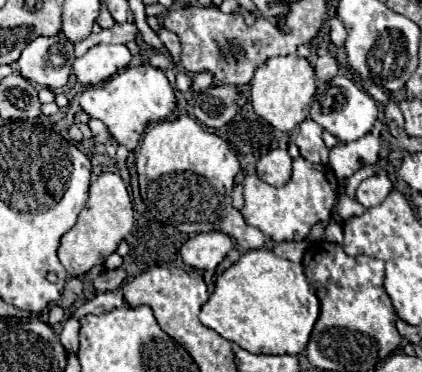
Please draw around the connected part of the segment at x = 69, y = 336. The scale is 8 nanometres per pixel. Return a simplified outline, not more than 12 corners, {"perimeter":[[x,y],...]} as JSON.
{"perimeter":[[80,319],[62,325],[60,343],[70,355],[80,347]]}

